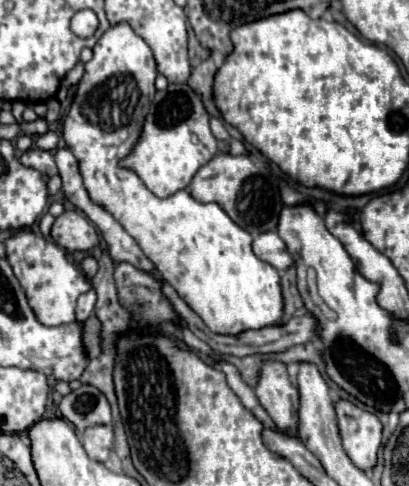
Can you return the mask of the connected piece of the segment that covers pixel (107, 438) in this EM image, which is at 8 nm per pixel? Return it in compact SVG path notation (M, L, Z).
M92 426L82 434L82 446L90 458L106 462L112 450L112 432L108 426Z

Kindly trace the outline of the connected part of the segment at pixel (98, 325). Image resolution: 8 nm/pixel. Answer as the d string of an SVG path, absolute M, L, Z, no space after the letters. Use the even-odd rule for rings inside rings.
M96 314L84 322L84 348L88 348L88 358L98 358L102 354L102 322Z

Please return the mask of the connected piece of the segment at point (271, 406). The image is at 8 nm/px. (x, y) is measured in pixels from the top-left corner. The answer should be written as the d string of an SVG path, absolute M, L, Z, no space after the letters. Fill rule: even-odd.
M264 362L260 372L260 382L256 386L256 396L264 410L274 420L282 434L298 434L298 408L300 394L290 384L286 366L280 362Z

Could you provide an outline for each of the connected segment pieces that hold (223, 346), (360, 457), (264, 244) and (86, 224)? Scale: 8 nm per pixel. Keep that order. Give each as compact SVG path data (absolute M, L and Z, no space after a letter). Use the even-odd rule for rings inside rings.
M164 282L164 288L162 288L164 296L172 302L174 310L182 316L182 320L186 322L186 326L200 338L204 340L206 344L210 344L214 348L216 354L230 354L230 356L250 356L250 354L278 354L278 352L286 352L288 348L296 346L296 344L304 344L308 340L316 340L316 320L312 320L310 314L304 314L302 318L288 318L284 322L284 328L262 328L260 332L244 332L244 336L220 336L220 334L214 334L212 330L208 330L208 326L200 320L200 316L196 316L196 312L192 312L188 308L188 304L174 292L174 288L170 284Z
M344 400L336 404L336 414L346 454L360 470L372 470L376 466L378 450L382 446L380 420L374 414L364 412Z
M264 232L254 242L252 248L256 256L268 264L272 264L276 270L286 270L294 260L284 244L284 240L276 232Z
M78 210L62 212L50 232L52 240L68 252L86 252L98 244L98 232L92 222Z

